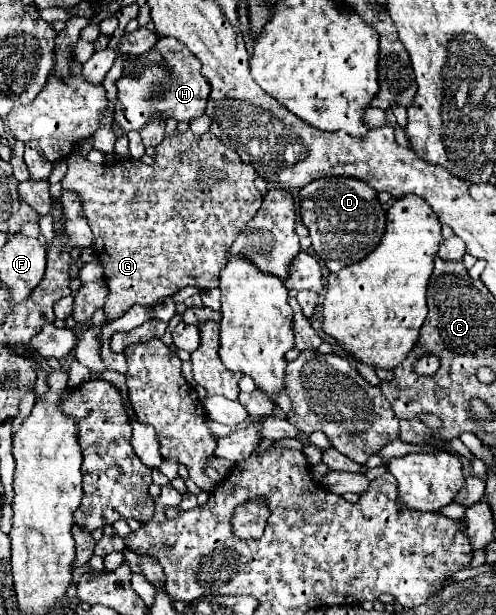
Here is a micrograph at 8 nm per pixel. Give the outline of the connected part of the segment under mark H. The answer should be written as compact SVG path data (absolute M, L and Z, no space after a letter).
M162 37L154 45L158 51L162 51L166 59L166 67L170 69L170 75L162 71L162 67L154 67L154 71L146 71L146 75L140 77L122 77L118 87L118 101L114 107L114 121L120 129L128 131L140 131L142 123L150 119L150 115L166 115L166 119L174 117L176 121L190 121L200 115L204 115L206 101L210 95L210 85L200 73L200 61L174 37Z

